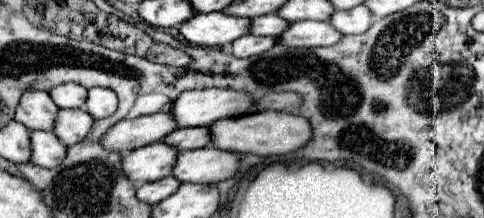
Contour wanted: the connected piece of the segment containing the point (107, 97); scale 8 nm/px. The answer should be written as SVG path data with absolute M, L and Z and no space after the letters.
M92 88L92 90L88 90L88 100L86 100L84 108L96 120L108 118L108 116L112 116L116 112L118 98L108 88Z

